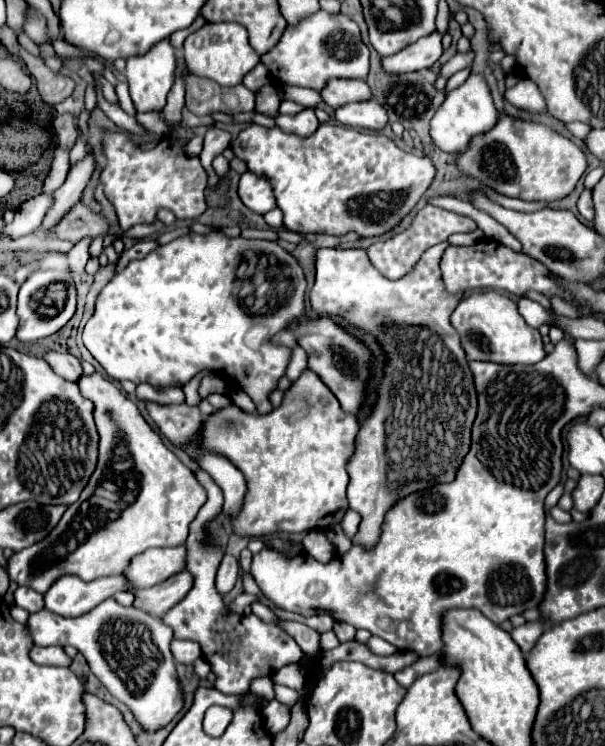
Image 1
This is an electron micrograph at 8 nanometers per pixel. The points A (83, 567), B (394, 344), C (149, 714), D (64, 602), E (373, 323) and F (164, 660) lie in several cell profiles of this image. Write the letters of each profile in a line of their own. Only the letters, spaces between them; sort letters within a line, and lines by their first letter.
A
B E
C F
D

